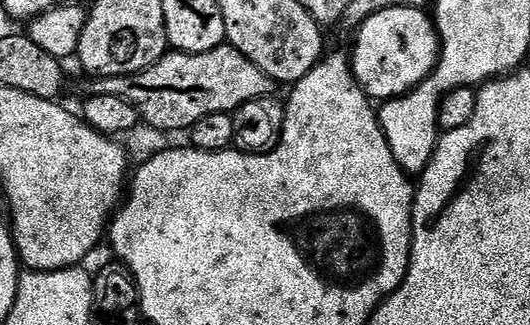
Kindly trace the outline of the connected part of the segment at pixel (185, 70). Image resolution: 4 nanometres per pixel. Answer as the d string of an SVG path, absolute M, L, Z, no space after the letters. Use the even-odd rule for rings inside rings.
M229 45L208 53L171 50L136 75L108 75L93 80L93 94L120 97L136 109L139 120L158 131L185 132L208 113L231 113L253 99L274 95L276 84L244 53Z

